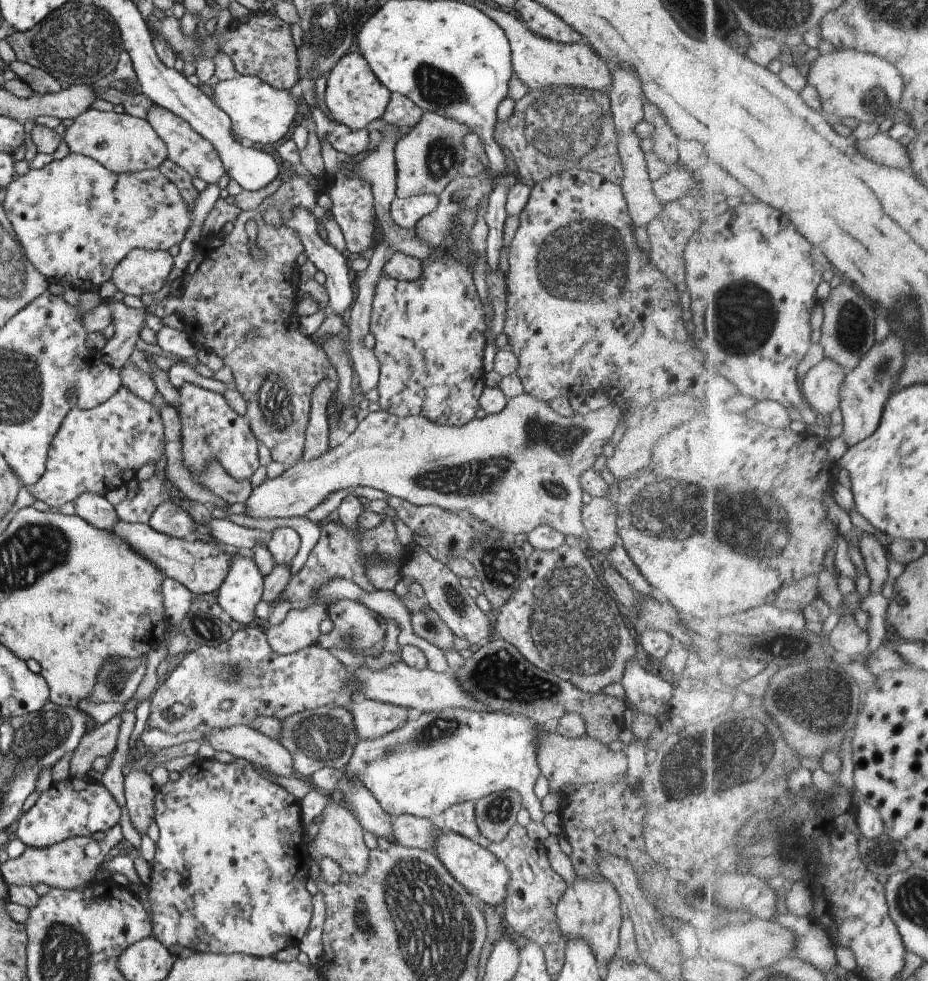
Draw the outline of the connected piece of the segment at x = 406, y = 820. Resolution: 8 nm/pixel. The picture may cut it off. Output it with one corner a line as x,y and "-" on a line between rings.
401,814
389,817
391,822
391,836
393,843
404,847
415,847
423,850
433,849
435,834
439,832
428,819

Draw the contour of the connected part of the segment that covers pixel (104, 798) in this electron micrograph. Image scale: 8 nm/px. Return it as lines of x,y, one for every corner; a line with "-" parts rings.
71,778
52,782
45,792
41,792
35,803
27,812
22,812
18,816
15,824
12,825
11,835
17,837
25,846
35,848
45,848
52,844
57,844
69,837
90,837
95,832
106,832
113,825
119,822
119,805
113,800
113,795
97,782
89,782
87,778

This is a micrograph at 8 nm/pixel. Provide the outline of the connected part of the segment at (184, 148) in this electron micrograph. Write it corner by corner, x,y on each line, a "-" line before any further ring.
155,104
147,110
145,120
153,127
155,134
163,140
167,148
167,159
173,164
179,166
192,178
200,178
207,184
215,184
221,178
224,170
217,151
205,138
201,138
200,134
195,134
184,120

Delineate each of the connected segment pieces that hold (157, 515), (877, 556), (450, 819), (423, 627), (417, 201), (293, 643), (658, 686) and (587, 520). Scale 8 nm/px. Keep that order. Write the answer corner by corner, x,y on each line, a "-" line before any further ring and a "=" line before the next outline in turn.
167,500
153,509
147,523
159,534
181,539
191,537
195,530
189,514
=
863,533
861,536
861,552
863,553
868,575
872,578
871,591
873,594
881,594
881,588
889,574
889,559
885,546
873,536
873,534
=
465,801
461,804
450,806
441,814
443,816
443,829
459,834
467,840
477,838
480,834
477,830
474,818
474,801
=
425,607
423,611
410,612
410,622
415,636
436,646
440,651
454,651
452,644
455,636
453,636
453,632
441,622
441,618
431,608
=
433,194
412,196
405,200
395,197
389,208
391,220
404,229
413,230
417,220
430,213
437,203
438,196
433,196
=
309,604
305,608
289,609
279,624
267,628
267,644
278,655
293,654
315,645
323,630
320,624
328,617
328,606
=
631,660
625,664
620,682
625,694
625,702
641,714
653,716
658,721
664,719
669,706
666,704
675,685
657,675
650,674
=
606,497
591,498
587,504
582,505
581,522
588,537
585,541
587,548
604,554
613,548
615,536
618,535
615,518
615,505

